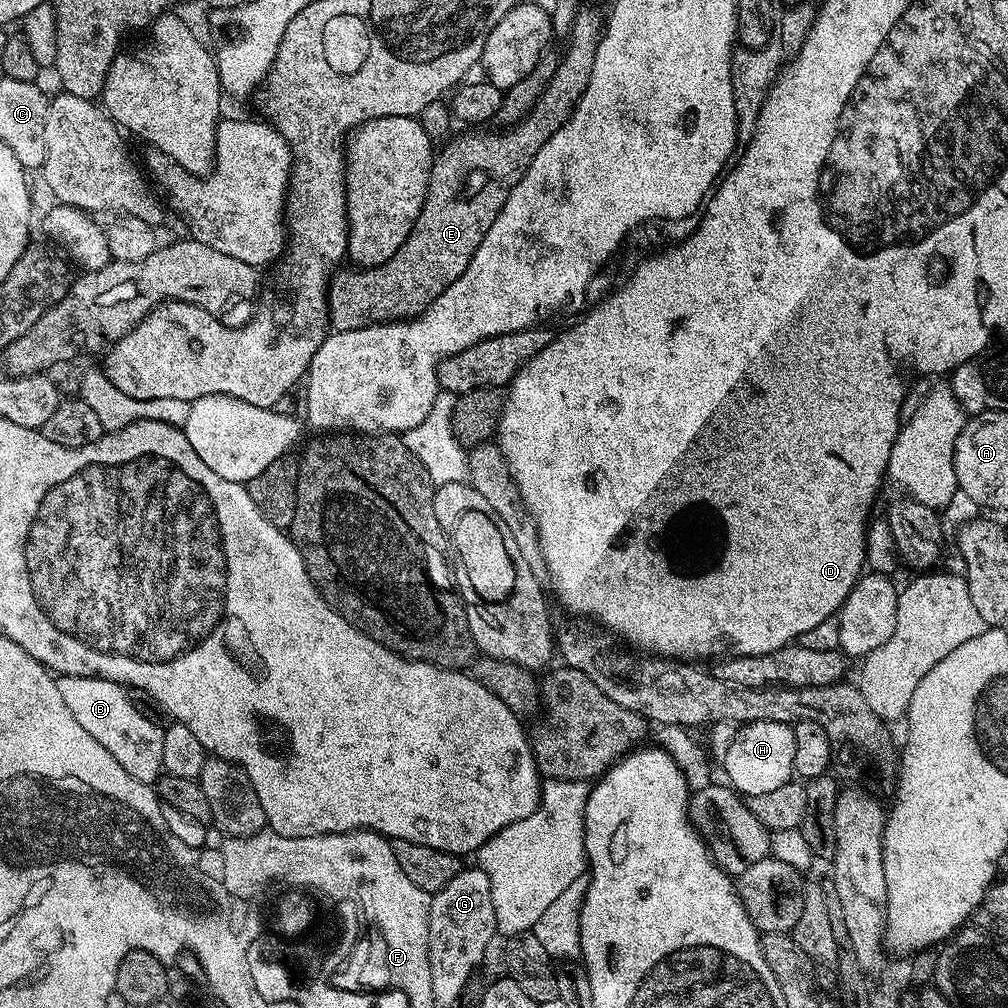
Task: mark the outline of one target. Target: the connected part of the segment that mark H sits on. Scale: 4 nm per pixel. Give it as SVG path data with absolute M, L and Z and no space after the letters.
M750 722L735 729L732 741L724 752L724 772L727 783L741 796L757 796L778 790L794 780L795 730L782 722Z

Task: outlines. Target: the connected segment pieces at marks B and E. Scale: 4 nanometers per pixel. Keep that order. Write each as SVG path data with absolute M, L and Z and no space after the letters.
M60 676L56 685L62 690L62 698L74 718L86 729L86 734L98 738L118 762L122 762L122 770L130 774L130 778L138 778L138 782L155 785L162 775L162 738L164 728L150 722L130 702L128 688L115 680L103 680L101 676Z
M592 4L578 9L572 20L572 29L568 32L568 49L563 49L558 70L554 70L554 78L550 78L546 90L542 90L542 98L534 102L532 109L516 123L501 127L501 132L464 130L461 136L453 135L443 145L445 148L441 152L439 149L435 153L432 168L428 172L428 193L424 205L414 222L412 234L406 238L406 242L402 242L394 258L382 262L377 268L345 267L329 280L328 318L335 331L358 330L371 324L387 324L390 320L419 316L463 274L486 230L490 230L494 218L498 218L502 206L506 206L510 190L518 186L522 174L526 174L530 162L534 162L534 154L538 154L538 150L546 146L546 142L550 142L552 135L576 109L576 103L582 98L590 82L590 70L594 70L594 54L600 45L600 37L604 34L605 23L605 9L595 8Z

